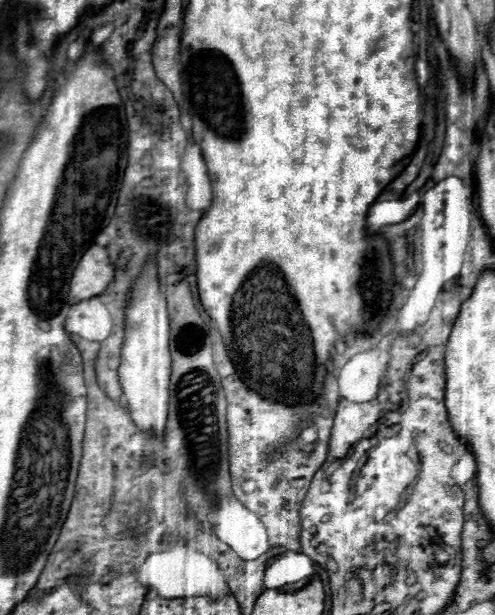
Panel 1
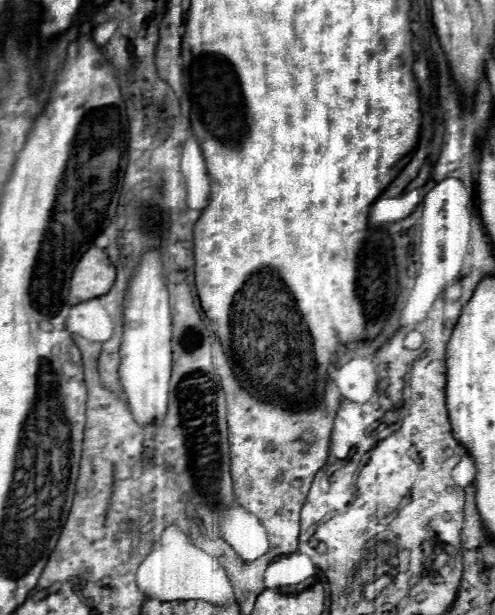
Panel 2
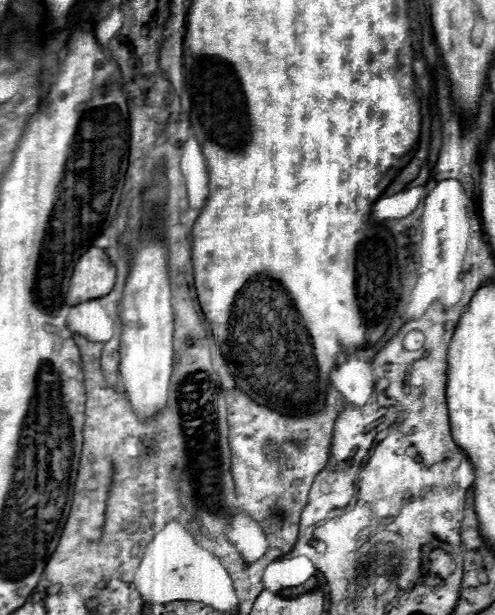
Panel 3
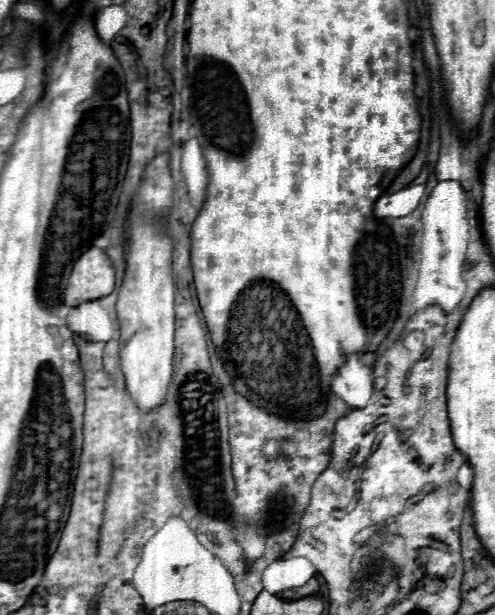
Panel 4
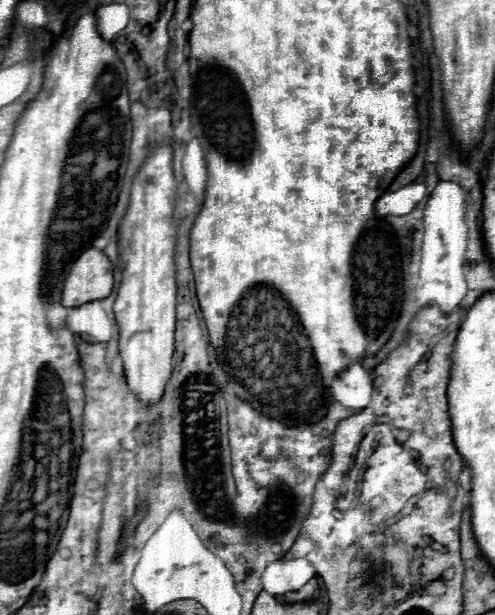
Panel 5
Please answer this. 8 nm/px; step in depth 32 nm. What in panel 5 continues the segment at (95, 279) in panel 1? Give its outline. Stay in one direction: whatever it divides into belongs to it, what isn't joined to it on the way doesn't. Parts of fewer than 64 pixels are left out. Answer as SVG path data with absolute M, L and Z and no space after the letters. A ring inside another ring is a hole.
M90 248L72 264L64 282L62 304L68 308L78 308L82 304L108 298L112 288L114 272L108 256L98 248Z

